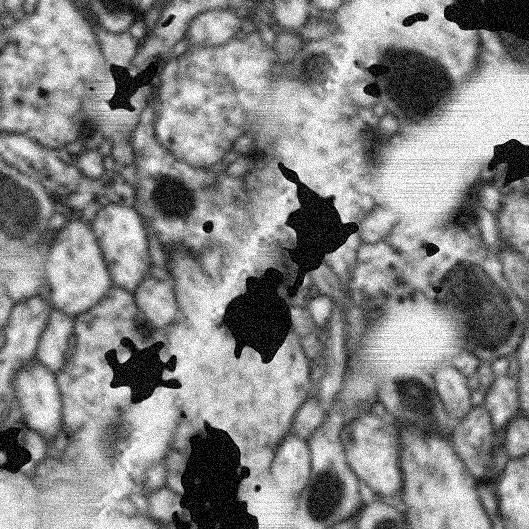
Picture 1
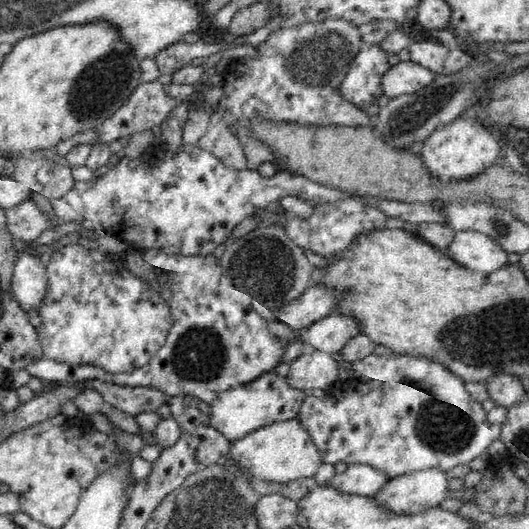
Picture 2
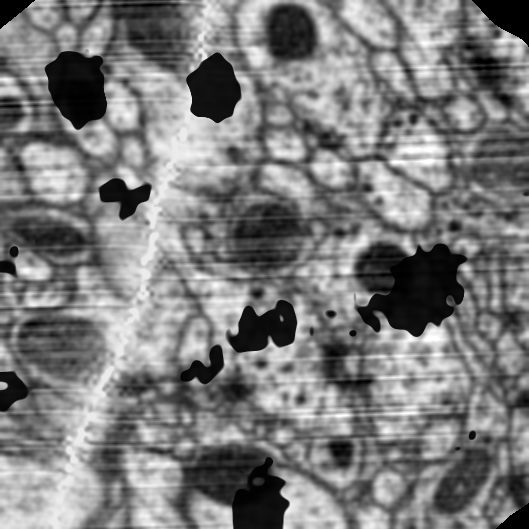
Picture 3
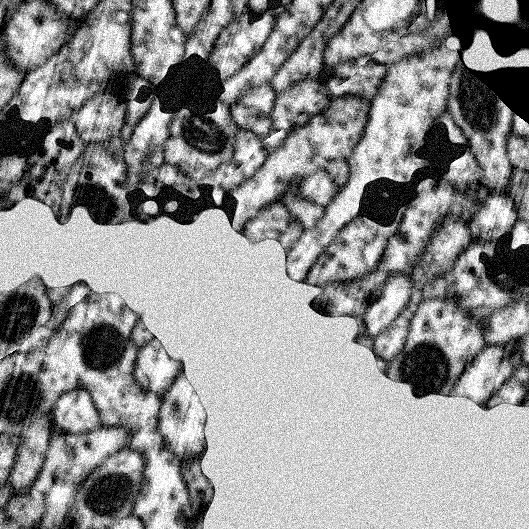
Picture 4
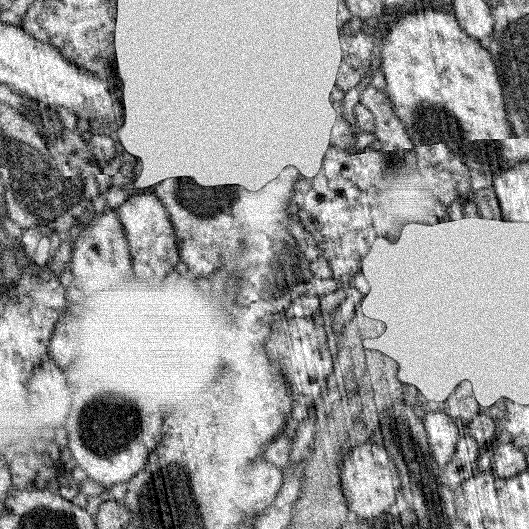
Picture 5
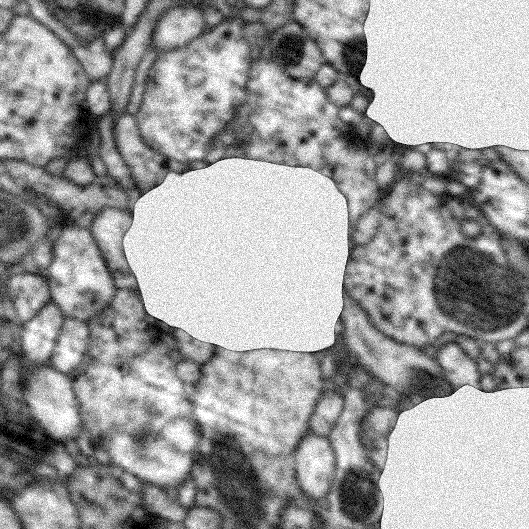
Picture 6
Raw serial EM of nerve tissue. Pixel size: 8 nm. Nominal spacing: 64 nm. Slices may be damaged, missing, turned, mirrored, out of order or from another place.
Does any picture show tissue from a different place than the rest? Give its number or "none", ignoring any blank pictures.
4

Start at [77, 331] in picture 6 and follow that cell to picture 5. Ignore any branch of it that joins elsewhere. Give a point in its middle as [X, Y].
[67, 343]

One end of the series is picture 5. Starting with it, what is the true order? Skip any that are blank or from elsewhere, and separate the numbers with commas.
5, 2, 3, 1, 6

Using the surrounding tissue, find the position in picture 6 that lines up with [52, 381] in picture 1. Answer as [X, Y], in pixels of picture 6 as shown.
[73, 397]

